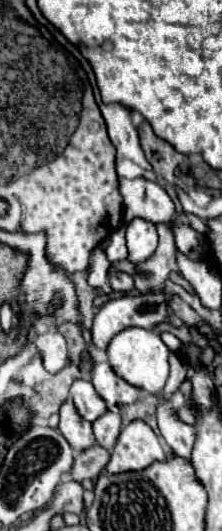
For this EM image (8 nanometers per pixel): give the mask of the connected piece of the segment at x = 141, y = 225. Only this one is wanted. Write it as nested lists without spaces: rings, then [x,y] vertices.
[[[132,219],[126,229],[126,245],[128,245],[128,261],[144,263],[150,259],[158,247],[156,225],[146,223],[144,219]]]

